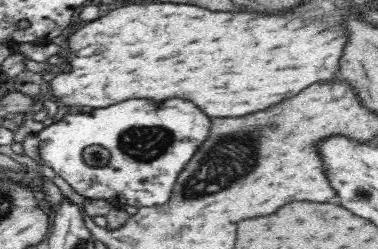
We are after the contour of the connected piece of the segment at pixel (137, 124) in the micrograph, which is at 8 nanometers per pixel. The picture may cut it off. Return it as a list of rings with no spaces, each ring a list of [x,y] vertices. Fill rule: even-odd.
[[[125,100],[121,104],[113,104],[109,108],[93,109],[89,113],[66,114],[59,122],[39,131],[39,158],[52,168],[57,175],[65,179],[75,192],[85,198],[106,200],[115,208],[124,206],[158,207],[167,203],[176,183],[176,179],[186,168],[187,162],[193,158],[201,147],[211,128],[211,118],[207,118],[193,102],[189,100],[167,100],[155,106],[149,100]],[[89,146],[106,148],[110,152],[109,164],[103,168],[93,168],[82,160],[84,148]]]

